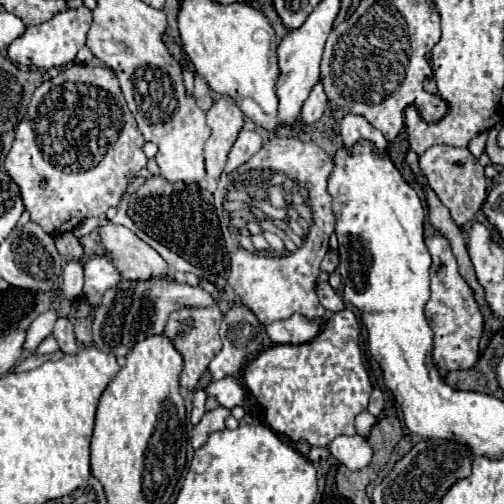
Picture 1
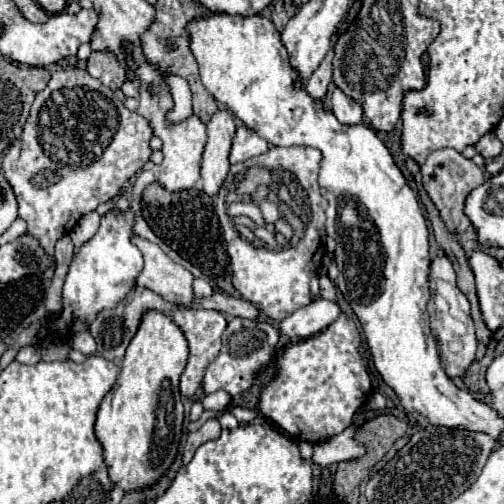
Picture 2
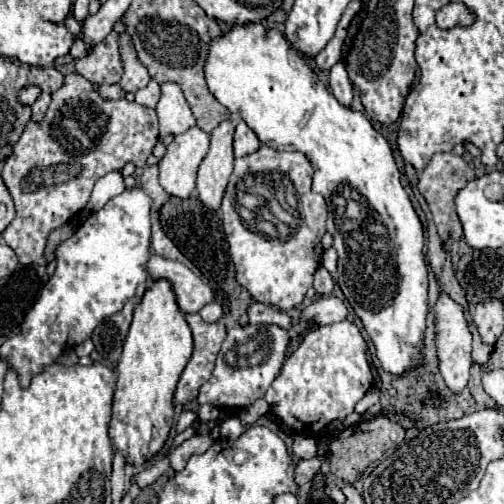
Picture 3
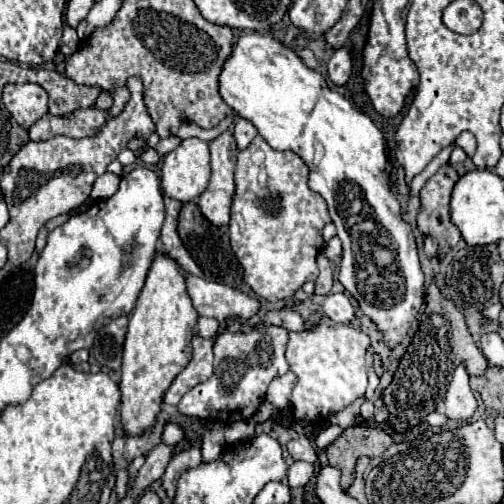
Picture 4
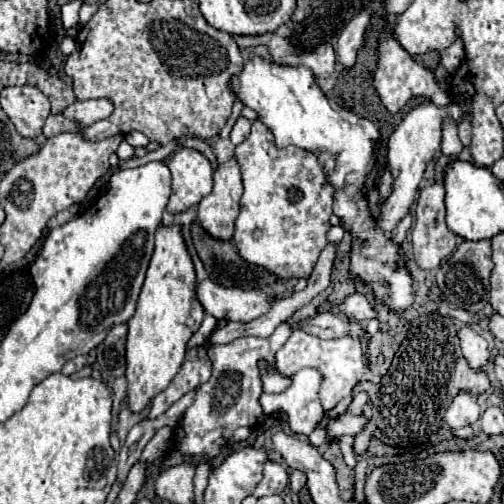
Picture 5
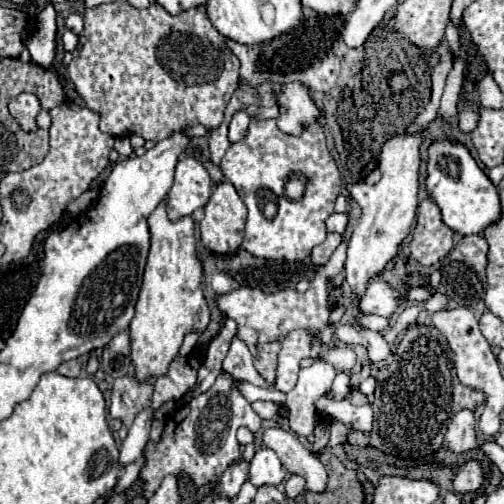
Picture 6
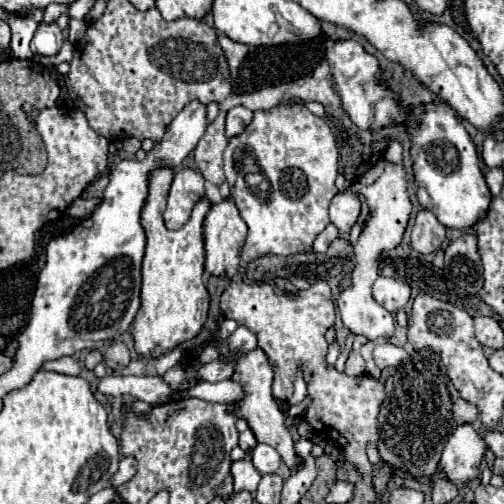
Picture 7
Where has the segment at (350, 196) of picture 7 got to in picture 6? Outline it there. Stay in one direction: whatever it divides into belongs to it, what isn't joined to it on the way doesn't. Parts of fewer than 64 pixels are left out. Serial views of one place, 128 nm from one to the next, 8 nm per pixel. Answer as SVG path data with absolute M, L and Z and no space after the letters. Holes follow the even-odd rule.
M332 214L328 220L326 220L326 228L328 232L336 232L336 234L344 234L346 226L348 226L348 214Z

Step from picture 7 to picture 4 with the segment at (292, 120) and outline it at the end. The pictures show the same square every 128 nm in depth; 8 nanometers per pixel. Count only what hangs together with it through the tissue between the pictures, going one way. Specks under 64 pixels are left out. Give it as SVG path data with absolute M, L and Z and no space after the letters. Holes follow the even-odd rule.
M256 136L246 150L238 152L238 164L234 172L236 192L232 200L228 236L230 236L232 252L244 270L244 282L254 290L254 294L260 300L266 300L266 302L288 300L306 282L316 282L316 276L318 276L316 256L318 256L318 250L322 250L324 246L322 228L330 222L330 216L328 216L324 198L308 188L308 172L310 170L300 156L296 156L294 152L278 152L270 148L262 136ZM268 196L280 198L282 208L276 214L272 214L264 206L264 200Z

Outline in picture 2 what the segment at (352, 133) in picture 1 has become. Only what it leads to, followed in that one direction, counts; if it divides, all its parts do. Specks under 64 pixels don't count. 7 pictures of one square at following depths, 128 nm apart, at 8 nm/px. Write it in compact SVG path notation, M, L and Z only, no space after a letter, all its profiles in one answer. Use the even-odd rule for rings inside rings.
M338 88L332 94L332 114L340 120L340 124L344 126L352 126L352 124L364 124L364 116L362 116L362 108L360 104L356 104L352 98L344 96Z

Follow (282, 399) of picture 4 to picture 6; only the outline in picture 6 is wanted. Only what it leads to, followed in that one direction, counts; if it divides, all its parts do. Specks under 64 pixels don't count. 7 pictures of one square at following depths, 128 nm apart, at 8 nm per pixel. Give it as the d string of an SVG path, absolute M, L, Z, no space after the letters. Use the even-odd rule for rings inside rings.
M234 338L232 340L232 346L228 350L228 356L224 358L224 364L222 364L222 370L230 372L234 378L238 380L244 380L244 382L250 382L250 384L256 384L260 388L266 388L268 382L258 374L258 370L254 368L252 364L252 356L248 352L248 346Z

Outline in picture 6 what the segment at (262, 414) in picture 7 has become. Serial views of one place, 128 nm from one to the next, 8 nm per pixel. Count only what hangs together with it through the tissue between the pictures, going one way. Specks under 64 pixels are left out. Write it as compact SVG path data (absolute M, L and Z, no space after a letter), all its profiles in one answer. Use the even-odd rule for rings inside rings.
M276 426L276 428L266 428L262 434L262 440L270 450L274 450L278 454L278 458L282 460L282 466L288 472L298 474L306 480L308 492L326 492L328 472L326 472L324 464L320 462L320 458L316 454L312 454L298 440L296 434L286 432Z

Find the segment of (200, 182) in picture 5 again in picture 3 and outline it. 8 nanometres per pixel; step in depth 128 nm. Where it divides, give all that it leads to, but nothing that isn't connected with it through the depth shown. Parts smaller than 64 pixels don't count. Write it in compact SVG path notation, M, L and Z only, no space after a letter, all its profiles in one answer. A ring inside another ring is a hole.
M192 126L184 134L174 136L174 142L166 148L166 156L158 162L160 186L176 198L188 198L196 188L196 172L202 158L208 152L210 136Z

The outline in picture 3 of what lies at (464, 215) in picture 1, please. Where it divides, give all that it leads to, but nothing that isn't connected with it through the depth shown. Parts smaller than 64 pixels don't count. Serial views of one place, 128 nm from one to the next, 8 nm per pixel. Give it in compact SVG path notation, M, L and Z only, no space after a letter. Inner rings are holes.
M438 152L436 156L432 156L428 166L420 174L418 190L426 198L430 210L434 214L434 222L436 222L438 234L440 234L440 238L444 242L454 242L454 240L462 238L462 224L460 224L460 218L456 216L456 196L474 178L476 178L474 168L462 156L456 156L454 152Z

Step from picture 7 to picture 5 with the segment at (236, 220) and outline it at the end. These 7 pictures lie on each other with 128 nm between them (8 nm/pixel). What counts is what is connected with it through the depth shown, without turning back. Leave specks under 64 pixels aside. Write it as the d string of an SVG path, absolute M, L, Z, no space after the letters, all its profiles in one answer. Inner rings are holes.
M236 158L214 166L214 188L198 204L198 222L202 228L220 240L230 240L234 232L234 220L240 210L242 178Z

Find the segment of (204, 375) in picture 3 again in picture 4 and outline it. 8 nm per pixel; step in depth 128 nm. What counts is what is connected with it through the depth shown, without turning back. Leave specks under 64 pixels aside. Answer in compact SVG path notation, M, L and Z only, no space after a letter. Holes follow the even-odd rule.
M198 332L192 338L192 360L188 362L188 366L176 376L176 380L172 382L172 386L168 388L168 392L164 394L164 404L170 406L178 406L182 396L186 392L190 392L196 384L208 380L212 376L212 360L214 360L214 342L216 338L202 338Z

